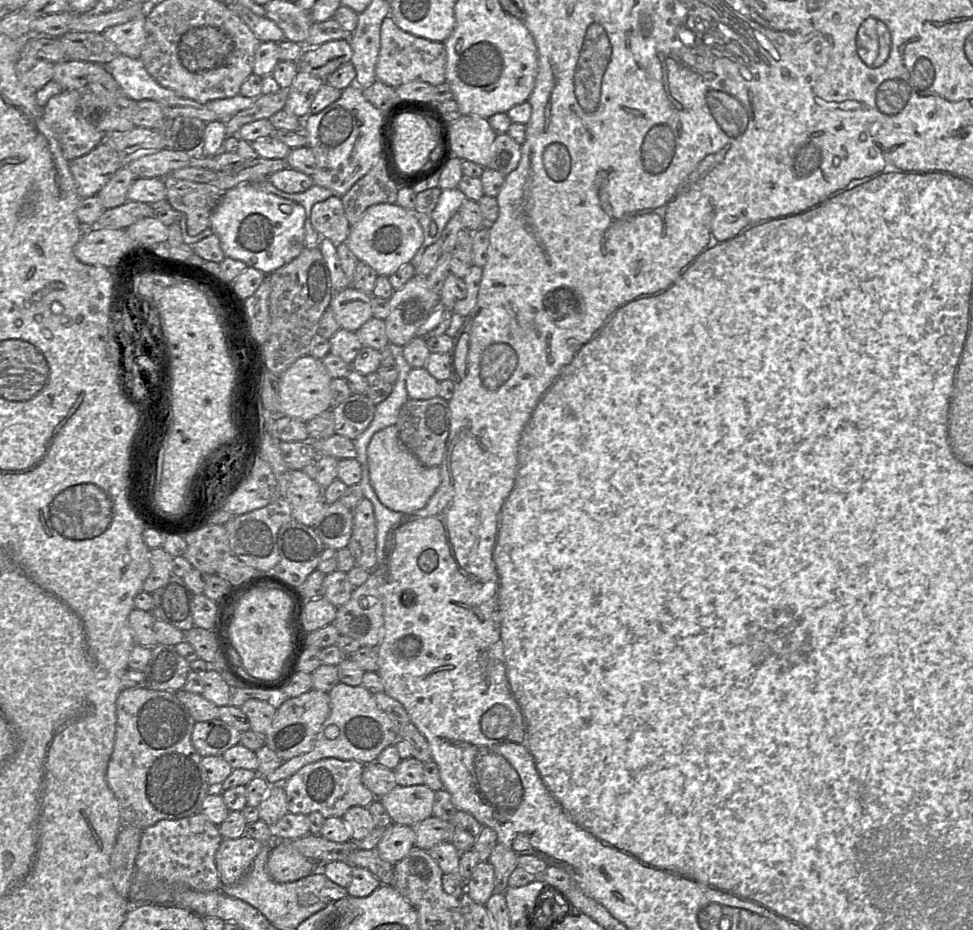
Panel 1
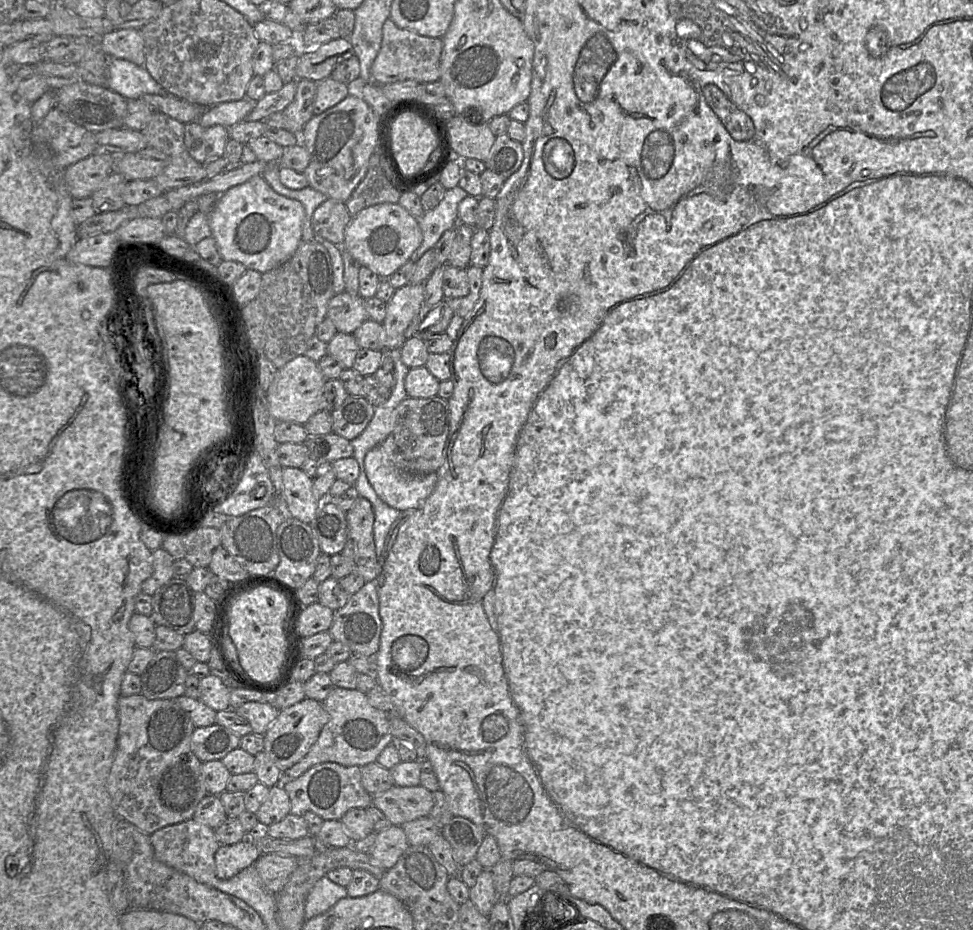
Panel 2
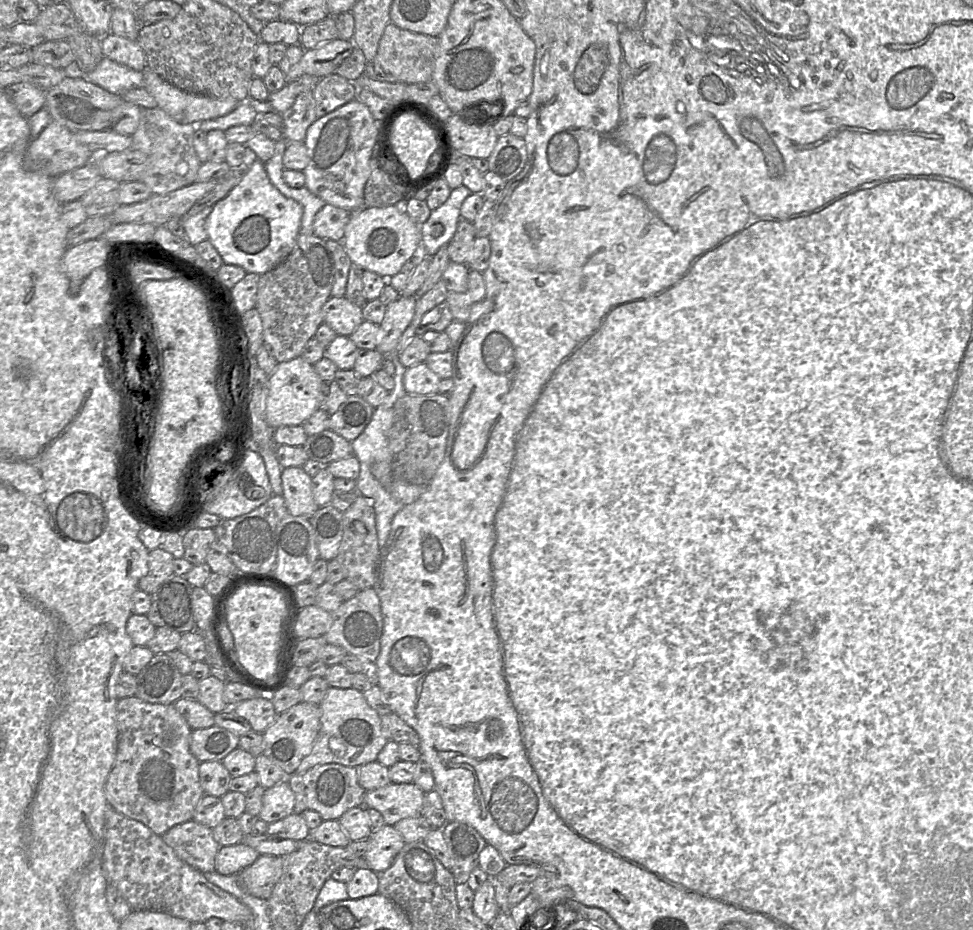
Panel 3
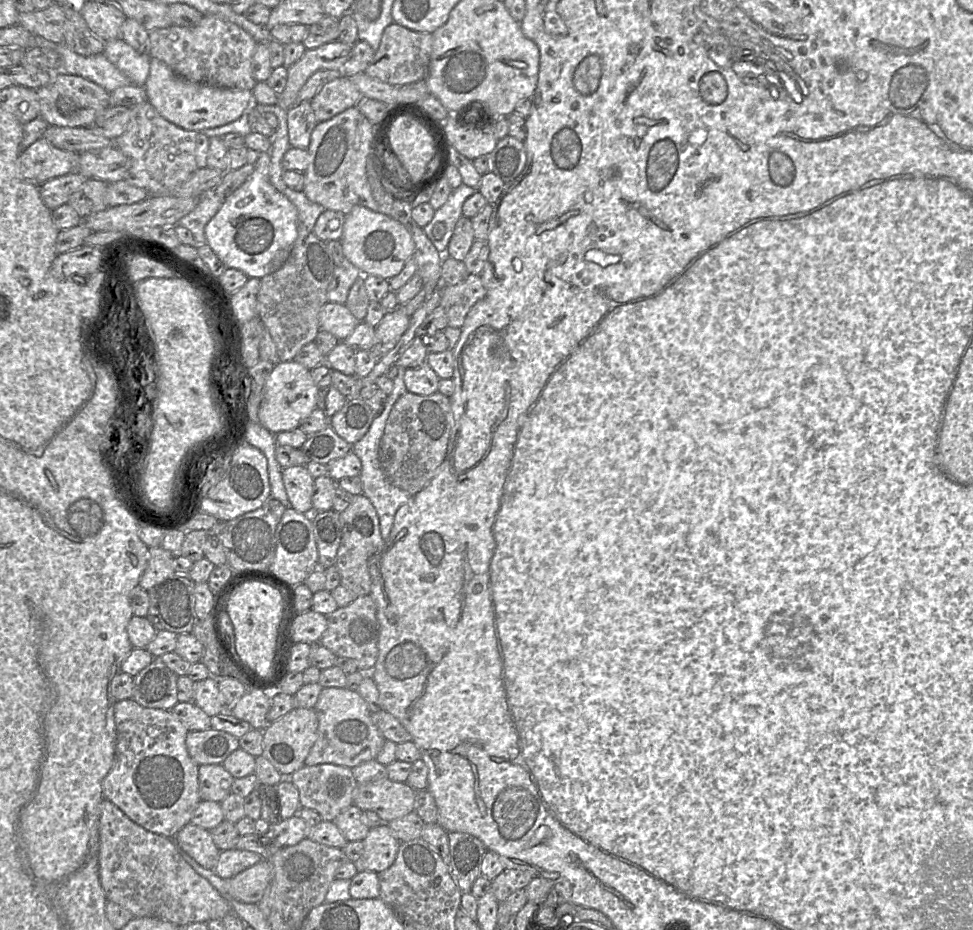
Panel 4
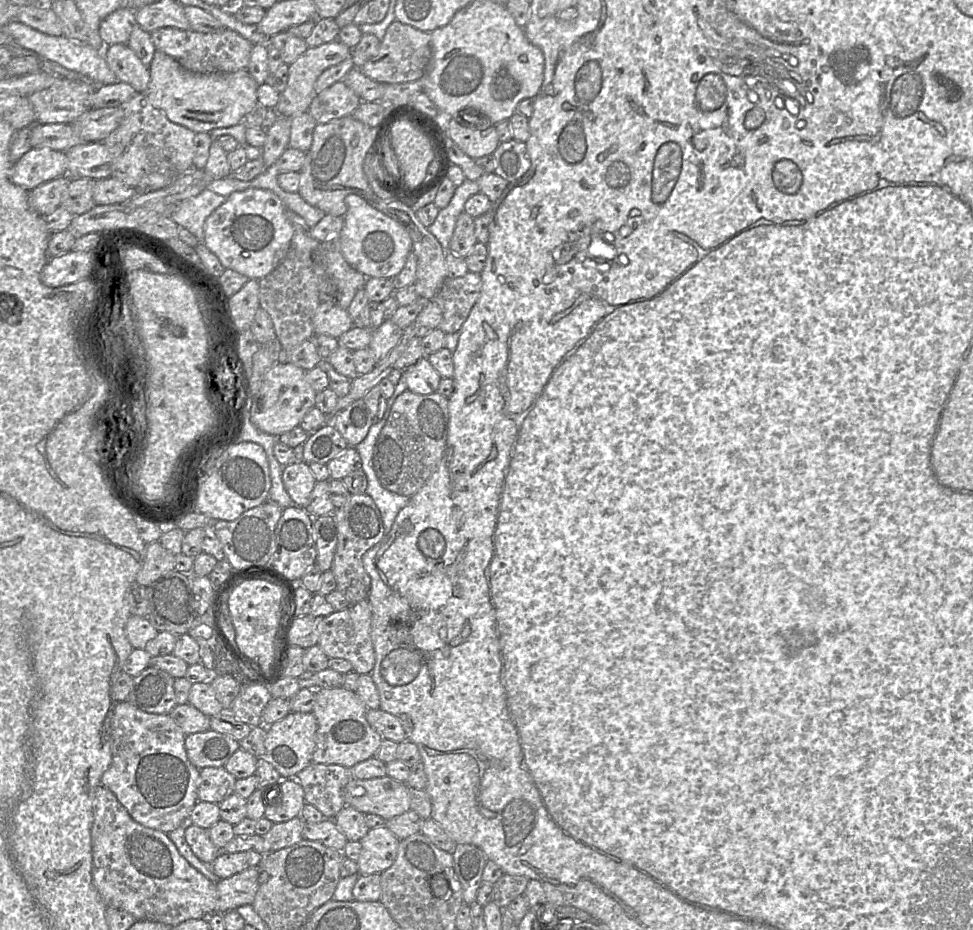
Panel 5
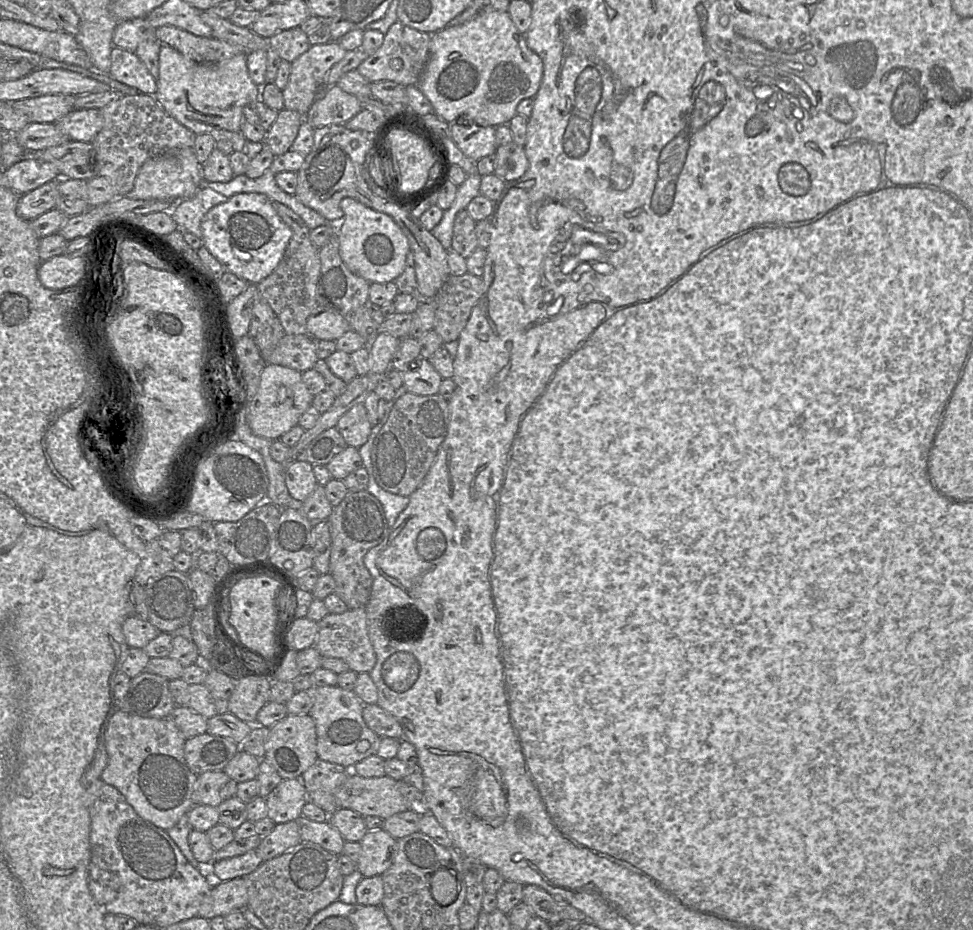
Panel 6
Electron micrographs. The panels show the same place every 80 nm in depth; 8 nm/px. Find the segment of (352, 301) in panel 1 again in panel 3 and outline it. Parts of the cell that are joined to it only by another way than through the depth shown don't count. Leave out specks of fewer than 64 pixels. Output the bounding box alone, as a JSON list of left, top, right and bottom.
[323,296,364,336]

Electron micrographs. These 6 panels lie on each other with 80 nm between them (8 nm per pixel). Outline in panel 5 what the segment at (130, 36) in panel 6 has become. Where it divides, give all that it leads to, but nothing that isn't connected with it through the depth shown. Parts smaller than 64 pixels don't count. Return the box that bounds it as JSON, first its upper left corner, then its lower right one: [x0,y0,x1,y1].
[99,6,138,46]

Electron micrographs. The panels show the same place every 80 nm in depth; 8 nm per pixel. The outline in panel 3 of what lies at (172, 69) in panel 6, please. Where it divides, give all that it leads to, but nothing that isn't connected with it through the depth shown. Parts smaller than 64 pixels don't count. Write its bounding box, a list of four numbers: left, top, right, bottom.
[144,68,239,124]

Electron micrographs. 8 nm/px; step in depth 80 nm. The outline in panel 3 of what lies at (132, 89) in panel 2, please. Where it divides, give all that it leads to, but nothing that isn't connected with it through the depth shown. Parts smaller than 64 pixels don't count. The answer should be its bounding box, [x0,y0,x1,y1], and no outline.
[65,56,144,95]

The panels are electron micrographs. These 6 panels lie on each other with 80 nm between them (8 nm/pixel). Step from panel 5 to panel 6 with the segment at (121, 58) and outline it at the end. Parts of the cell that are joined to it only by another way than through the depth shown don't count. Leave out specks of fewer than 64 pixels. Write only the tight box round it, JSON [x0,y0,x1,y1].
[109,47,157,95]

